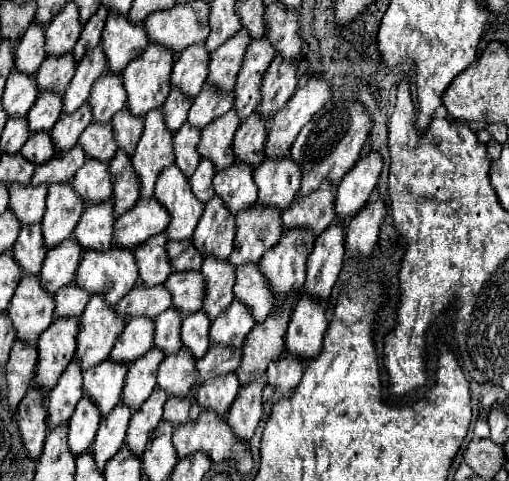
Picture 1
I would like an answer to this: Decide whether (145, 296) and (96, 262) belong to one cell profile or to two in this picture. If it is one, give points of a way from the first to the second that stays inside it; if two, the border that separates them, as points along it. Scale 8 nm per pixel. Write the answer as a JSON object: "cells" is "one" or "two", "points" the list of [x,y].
{"cells":"two","points":[[115,306],[122,300],[122,297],[125,297],[126,293],[129,293],[134,288],[134,285],[136,285],[136,283],[139,282]]}

